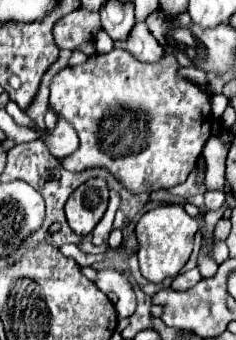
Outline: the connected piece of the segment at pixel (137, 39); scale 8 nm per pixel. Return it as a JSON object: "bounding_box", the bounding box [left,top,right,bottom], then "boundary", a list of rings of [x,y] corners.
{"bounding_box":[116,23,164,63],"boundary":[[[136,23],[134,29],[130,31],[128,39],[116,41],[116,47],[122,47],[122,49],[130,51],[142,63],[156,63],[164,57],[162,45],[148,31],[146,23]]]}

